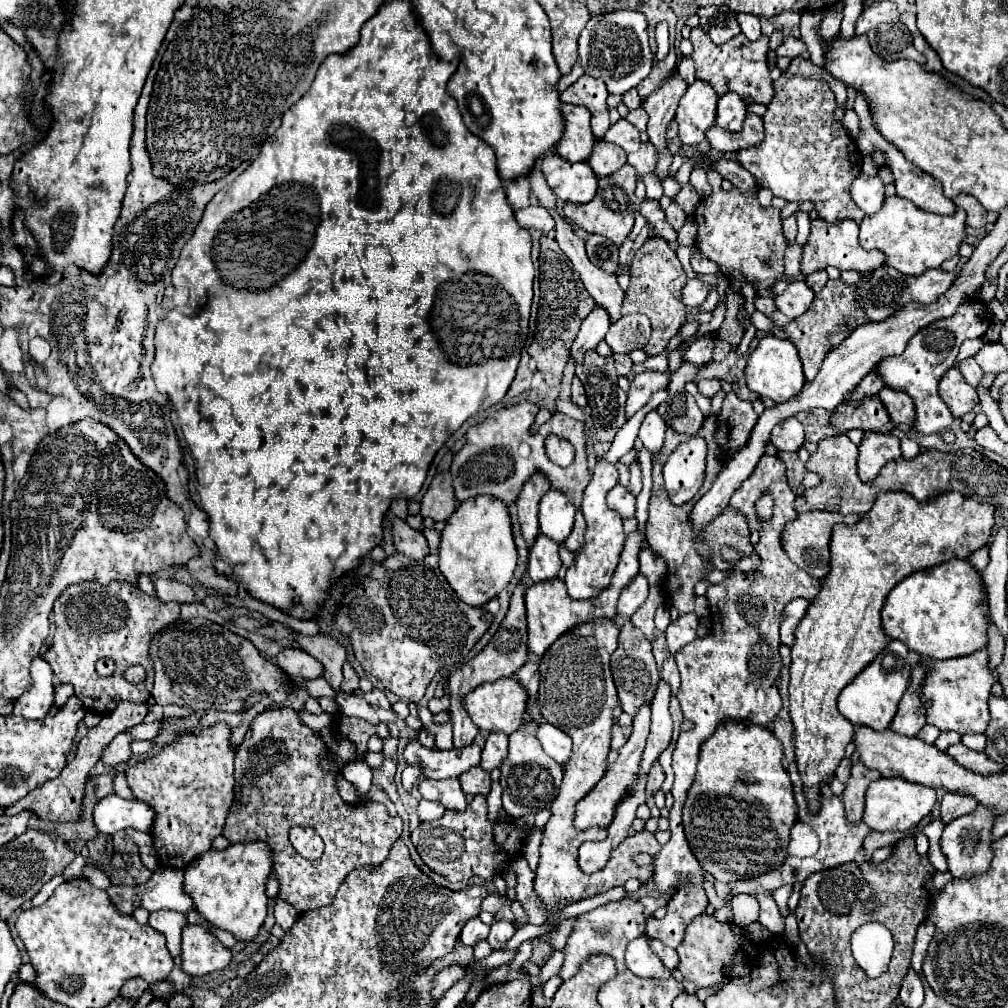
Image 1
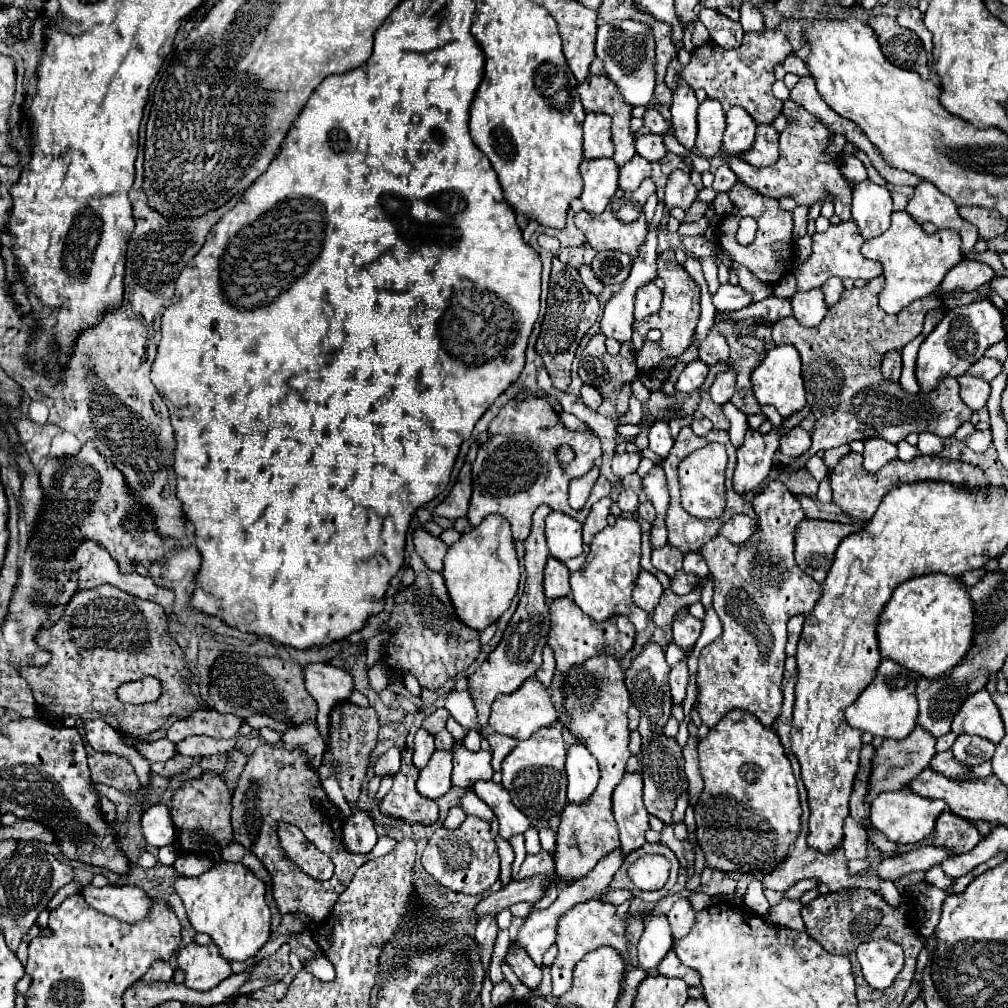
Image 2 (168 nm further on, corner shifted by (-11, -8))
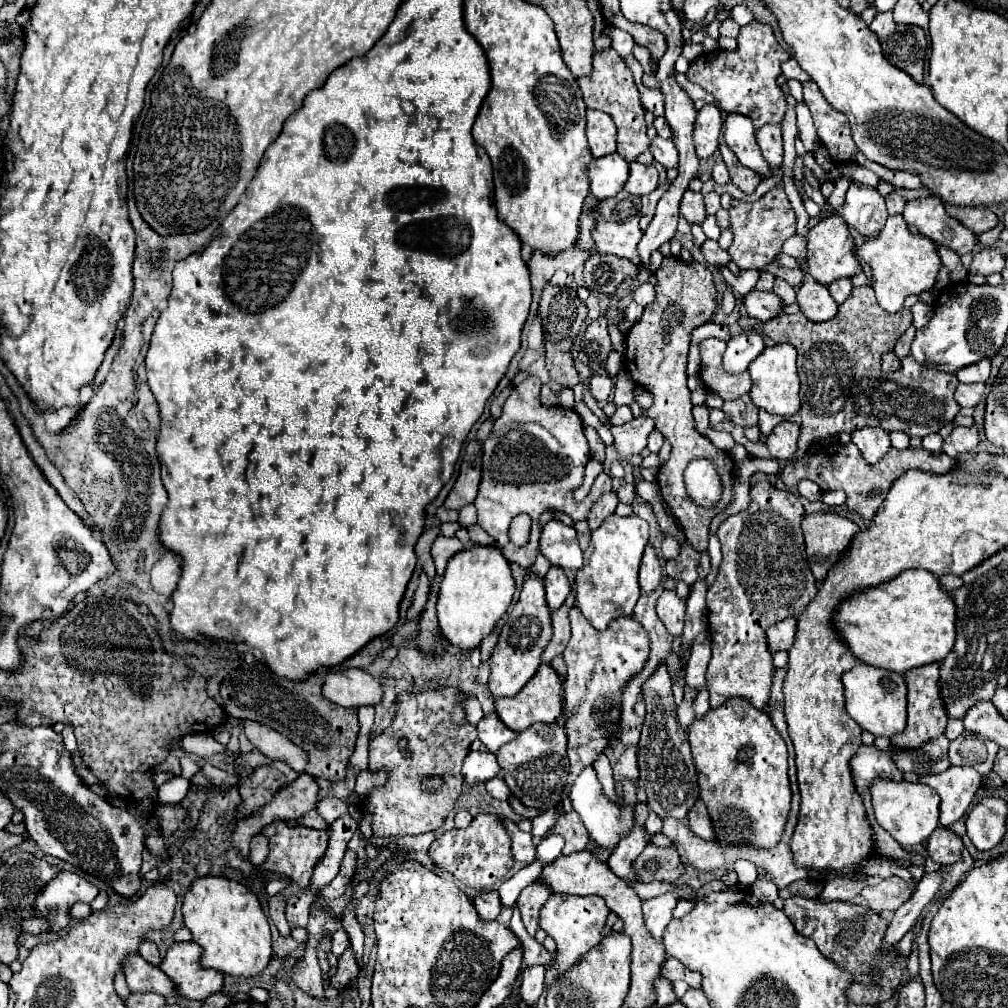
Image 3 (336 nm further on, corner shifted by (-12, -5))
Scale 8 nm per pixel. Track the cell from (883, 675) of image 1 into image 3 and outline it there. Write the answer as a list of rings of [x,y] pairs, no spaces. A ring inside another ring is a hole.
[[[856,664],[842,674],[846,710],[862,730],[874,736],[892,736],[906,728],[906,686],[902,674],[880,670],[868,664]]]

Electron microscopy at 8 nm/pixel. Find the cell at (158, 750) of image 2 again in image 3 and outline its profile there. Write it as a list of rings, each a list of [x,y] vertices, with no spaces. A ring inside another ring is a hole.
[[[204,734],[184,736],[184,740],[180,740],[180,748],[186,754],[194,754],[198,758],[210,758],[214,754],[226,752],[226,746],[218,744],[216,740],[212,740],[212,736],[204,736]]]

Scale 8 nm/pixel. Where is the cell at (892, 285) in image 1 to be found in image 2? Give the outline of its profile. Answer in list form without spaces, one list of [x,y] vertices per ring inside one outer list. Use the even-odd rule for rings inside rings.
[[[967,259],[967,261],[961,261],[957,267],[953,267],[945,275],[945,279],[941,281],[941,285],[937,287],[937,291],[933,295],[937,299],[943,299],[947,295],[973,291],[973,289],[989,283],[991,277],[993,277],[993,269],[989,265]]]

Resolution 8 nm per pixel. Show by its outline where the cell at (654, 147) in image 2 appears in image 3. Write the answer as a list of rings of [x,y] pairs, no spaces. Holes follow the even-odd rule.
[[[656,138],[650,144],[650,150],[654,154],[654,160],[658,160],[666,170],[676,166],[676,146],[672,140],[664,140],[664,138]]]

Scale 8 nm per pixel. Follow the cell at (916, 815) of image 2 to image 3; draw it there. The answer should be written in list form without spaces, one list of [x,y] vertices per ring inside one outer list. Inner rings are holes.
[[[876,780],[870,786],[870,794],[872,794],[872,806],[874,806],[876,822],[904,848],[928,840],[928,836],[938,826],[940,798],[938,798],[936,790],[932,790],[924,784],[918,784],[918,782],[912,784],[906,780],[902,780],[902,782]]]

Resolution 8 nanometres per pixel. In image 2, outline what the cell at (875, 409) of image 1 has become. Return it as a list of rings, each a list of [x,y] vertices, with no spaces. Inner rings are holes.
[[[879,275],[867,281],[865,287],[845,289],[839,303],[829,307],[825,319],[817,327],[807,329],[793,317],[781,319],[773,325],[773,341],[777,345],[795,345],[801,353],[807,403],[811,403],[817,419],[811,433],[811,449],[801,457],[801,463],[789,471],[803,467],[805,459],[813,457],[817,451],[849,445],[855,439],[881,437],[889,443],[899,443],[909,433],[921,431],[949,437],[963,423],[971,421],[971,415],[975,413],[963,403],[959,395],[959,381],[955,377],[943,379],[937,391],[929,397],[923,397],[921,393],[909,395],[899,387],[899,383],[887,383],[883,379],[877,357],[913,341],[921,333],[925,313],[943,307],[941,299],[923,297],[913,301],[897,315],[887,315],[879,307],[879,291],[883,289],[883,281],[885,277]]]

